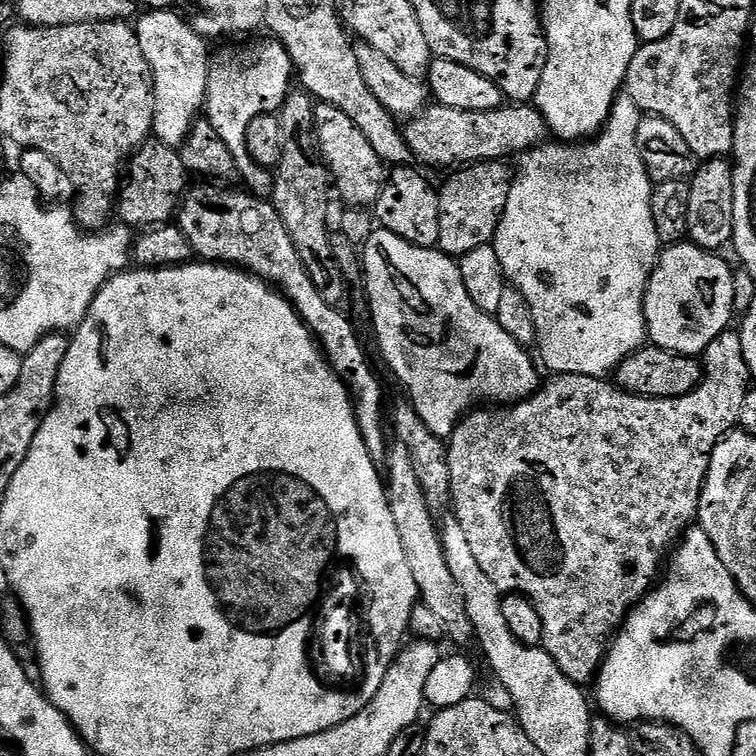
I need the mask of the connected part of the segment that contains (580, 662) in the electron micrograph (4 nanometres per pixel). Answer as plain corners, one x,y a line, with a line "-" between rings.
729,330
718,334
718,338
710,342
707,352
703,353
702,367
704,378
700,385
690,394
678,398
635,396
633,392
625,392
615,383
598,376
579,376
569,372
556,374
548,378
552,380
545,379
525,400
517,400
515,404
507,406
488,406
485,407
488,408
485,412
469,411
456,425
447,441
452,487
451,507
456,508
455,520
460,523
462,530
466,530
466,542
470,542
470,551
474,553
474,559
478,566
482,566
482,574
486,574
486,578
494,582
500,593
525,596
536,607
542,618
544,651
550,654
550,658
554,658
554,662
558,662
562,674
566,674
566,678
570,678
575,684
588,686
595,681
600,667
604,664
604,657
608,655
612,641
624,627
629,612
656,587
662,576
666,553
689,528
693,527
697,519
700,495
704,489
704,479
708,473
714,446
718,446
720,439
740,423
742,402
746,402
750,377
746,358
742,358
739,331

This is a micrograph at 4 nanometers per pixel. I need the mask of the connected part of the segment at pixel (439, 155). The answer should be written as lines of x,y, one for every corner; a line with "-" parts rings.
433,103
420,115
411,117
402,131
417,161
447,170
500,162
496,160
504,160
507,156
516,158
532,148
539,148
550,136
547,120
531,103
501,106
485,112
450,110
450,106

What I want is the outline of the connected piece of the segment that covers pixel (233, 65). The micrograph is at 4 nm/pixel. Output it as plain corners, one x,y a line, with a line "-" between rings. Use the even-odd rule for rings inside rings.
275,38
260,40
257,44
240,44
237,48
224,48
221,52
213,51
208,62
208,81
206,82
206,98
204,106
206,118
218,130
222,142
226,142
226,147
230,149
230,154
234,154
234,162
238,162
240,180
245,184
247,191
251,192
260,200
271,200
276,185
276,177
269,169
263,168
250,158
250,150
246,146
246,129
250,127
250,122
267,112
279,113
284,100
294,84
294,69
290,54
280,45
280,41

